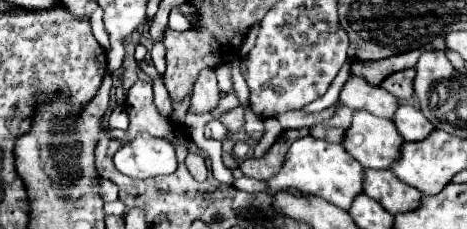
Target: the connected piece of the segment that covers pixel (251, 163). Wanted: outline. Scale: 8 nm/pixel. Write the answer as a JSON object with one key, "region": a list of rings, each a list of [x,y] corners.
{"region":[[[289,129],[289,131],[283,131],[279,137],[279,141],[275,141],[275,145],[265,153],[265,157],[261,159],[243,159],[239,161],[239,169],[245,177],[253,177],[253,179],[267,179],[267,177],[273,177],[277,171],[279,171],[279,165],[283,165],[283,157],[291,145],[293,139],[299,139],[299,137],[305,137],[309,133],[309,129]]]}

